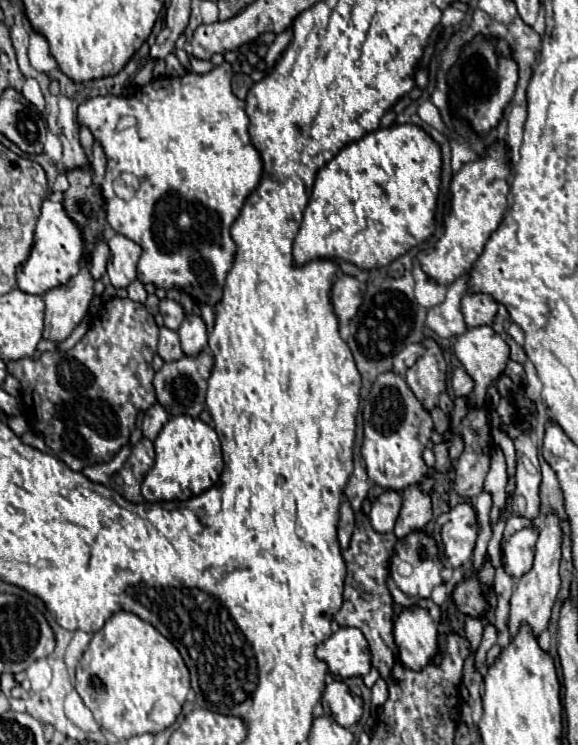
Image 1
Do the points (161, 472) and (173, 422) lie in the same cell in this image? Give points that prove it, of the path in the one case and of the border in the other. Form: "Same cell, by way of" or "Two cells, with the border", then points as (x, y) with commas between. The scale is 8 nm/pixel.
Same cell, by way of (167, 438)

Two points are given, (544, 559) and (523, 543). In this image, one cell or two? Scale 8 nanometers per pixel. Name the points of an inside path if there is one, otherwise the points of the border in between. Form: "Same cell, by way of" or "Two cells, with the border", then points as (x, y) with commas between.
Two cells, with the border (516, 583), (524, 573), (530, 571), (533, 567), (535, 546), (539, 537), (540, 527)

